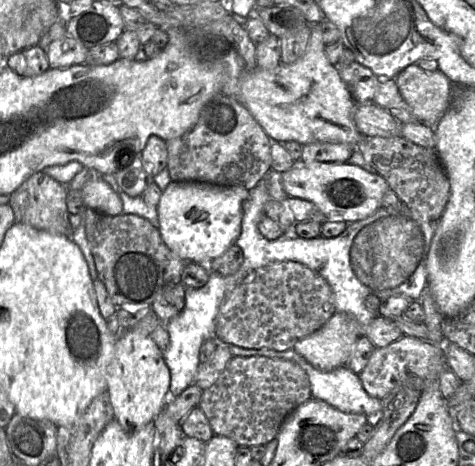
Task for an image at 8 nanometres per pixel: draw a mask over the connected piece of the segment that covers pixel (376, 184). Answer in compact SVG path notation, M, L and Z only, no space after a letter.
M295 162L295 165L283 174L283 188L288 197L299 198L313 203L329 220L338 220L347 224L363 220L379 208L382 197L390 189L387 182L378 173L368 172L348 163L312 163L309 165Z

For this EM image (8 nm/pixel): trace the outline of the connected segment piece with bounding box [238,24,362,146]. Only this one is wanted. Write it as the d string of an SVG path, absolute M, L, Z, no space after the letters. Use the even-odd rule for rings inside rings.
M310 25L310 38L306 52L296 62L289 65L280 63L273 70L255 68L242 73L238 101L246 107L271 142L295 141L302 146L315 142L345 143L355 146L362 135L354 122L357 103L340 78L338 69L329 63L325 55L326 45L323 42L319 25Z

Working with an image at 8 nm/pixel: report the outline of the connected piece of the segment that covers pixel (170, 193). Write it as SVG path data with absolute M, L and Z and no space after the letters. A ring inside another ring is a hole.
M171 181L157 206L159 231L164 243L186 262L209 265L235 244L241 234L243 203L248 195L248 190L241 186Z

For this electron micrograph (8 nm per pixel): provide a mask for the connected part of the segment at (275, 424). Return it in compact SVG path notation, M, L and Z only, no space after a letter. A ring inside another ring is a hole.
M233 356L222 374L210 387L203 389L199 407L206 415L214 435L233 439L239 446L266 445L277 435L288 415L312 397L307 373L297 363L266 356Z

